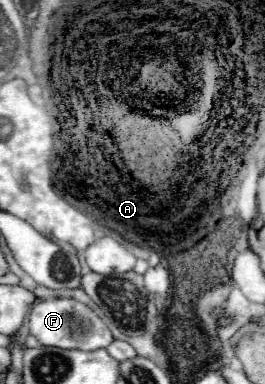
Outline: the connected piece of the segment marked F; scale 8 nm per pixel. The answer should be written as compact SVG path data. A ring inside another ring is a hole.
M42 299L36 301L28 315L28 331L48 347L60 347L60 349L82 349L82 351L94 351L100 347L108 347L114 339L106 323L84 303L78 303L74 299Z

